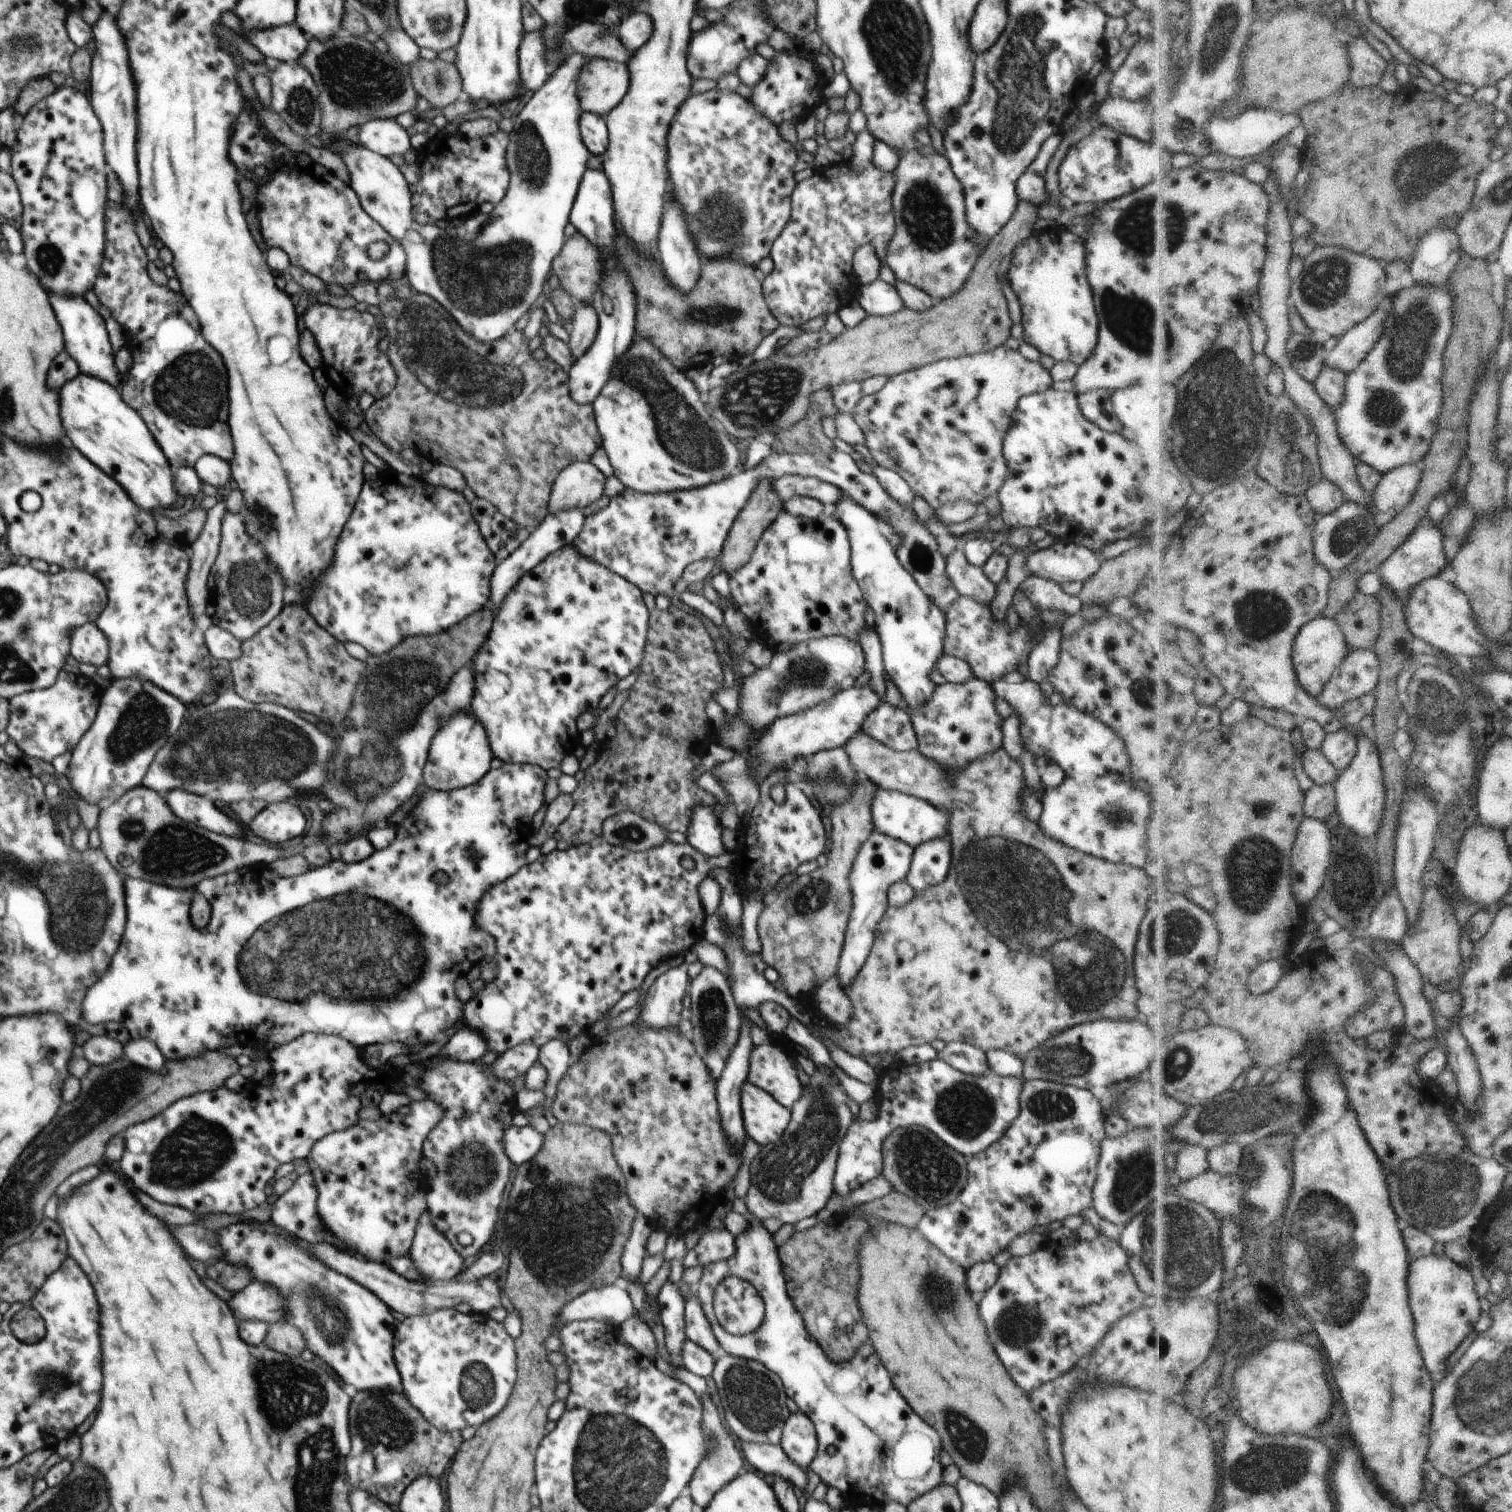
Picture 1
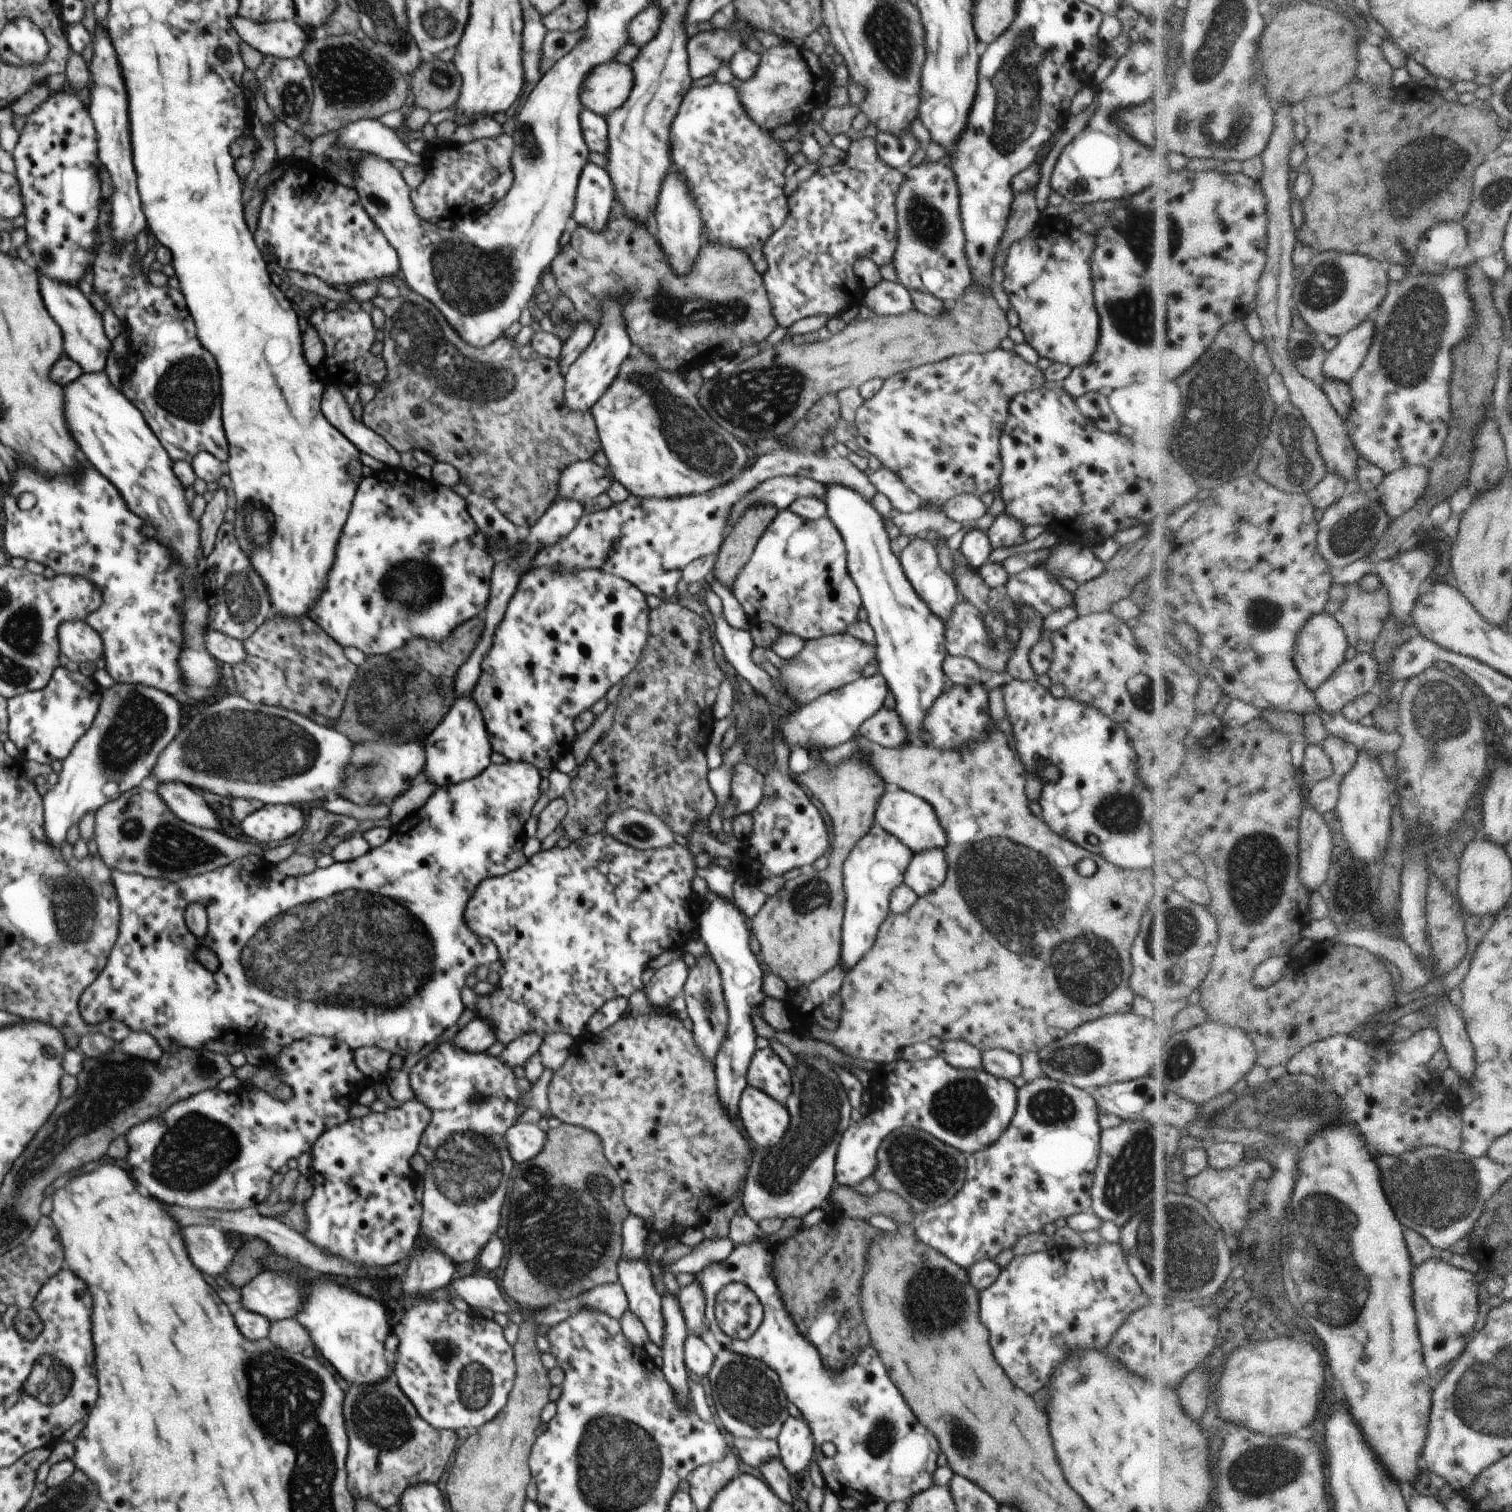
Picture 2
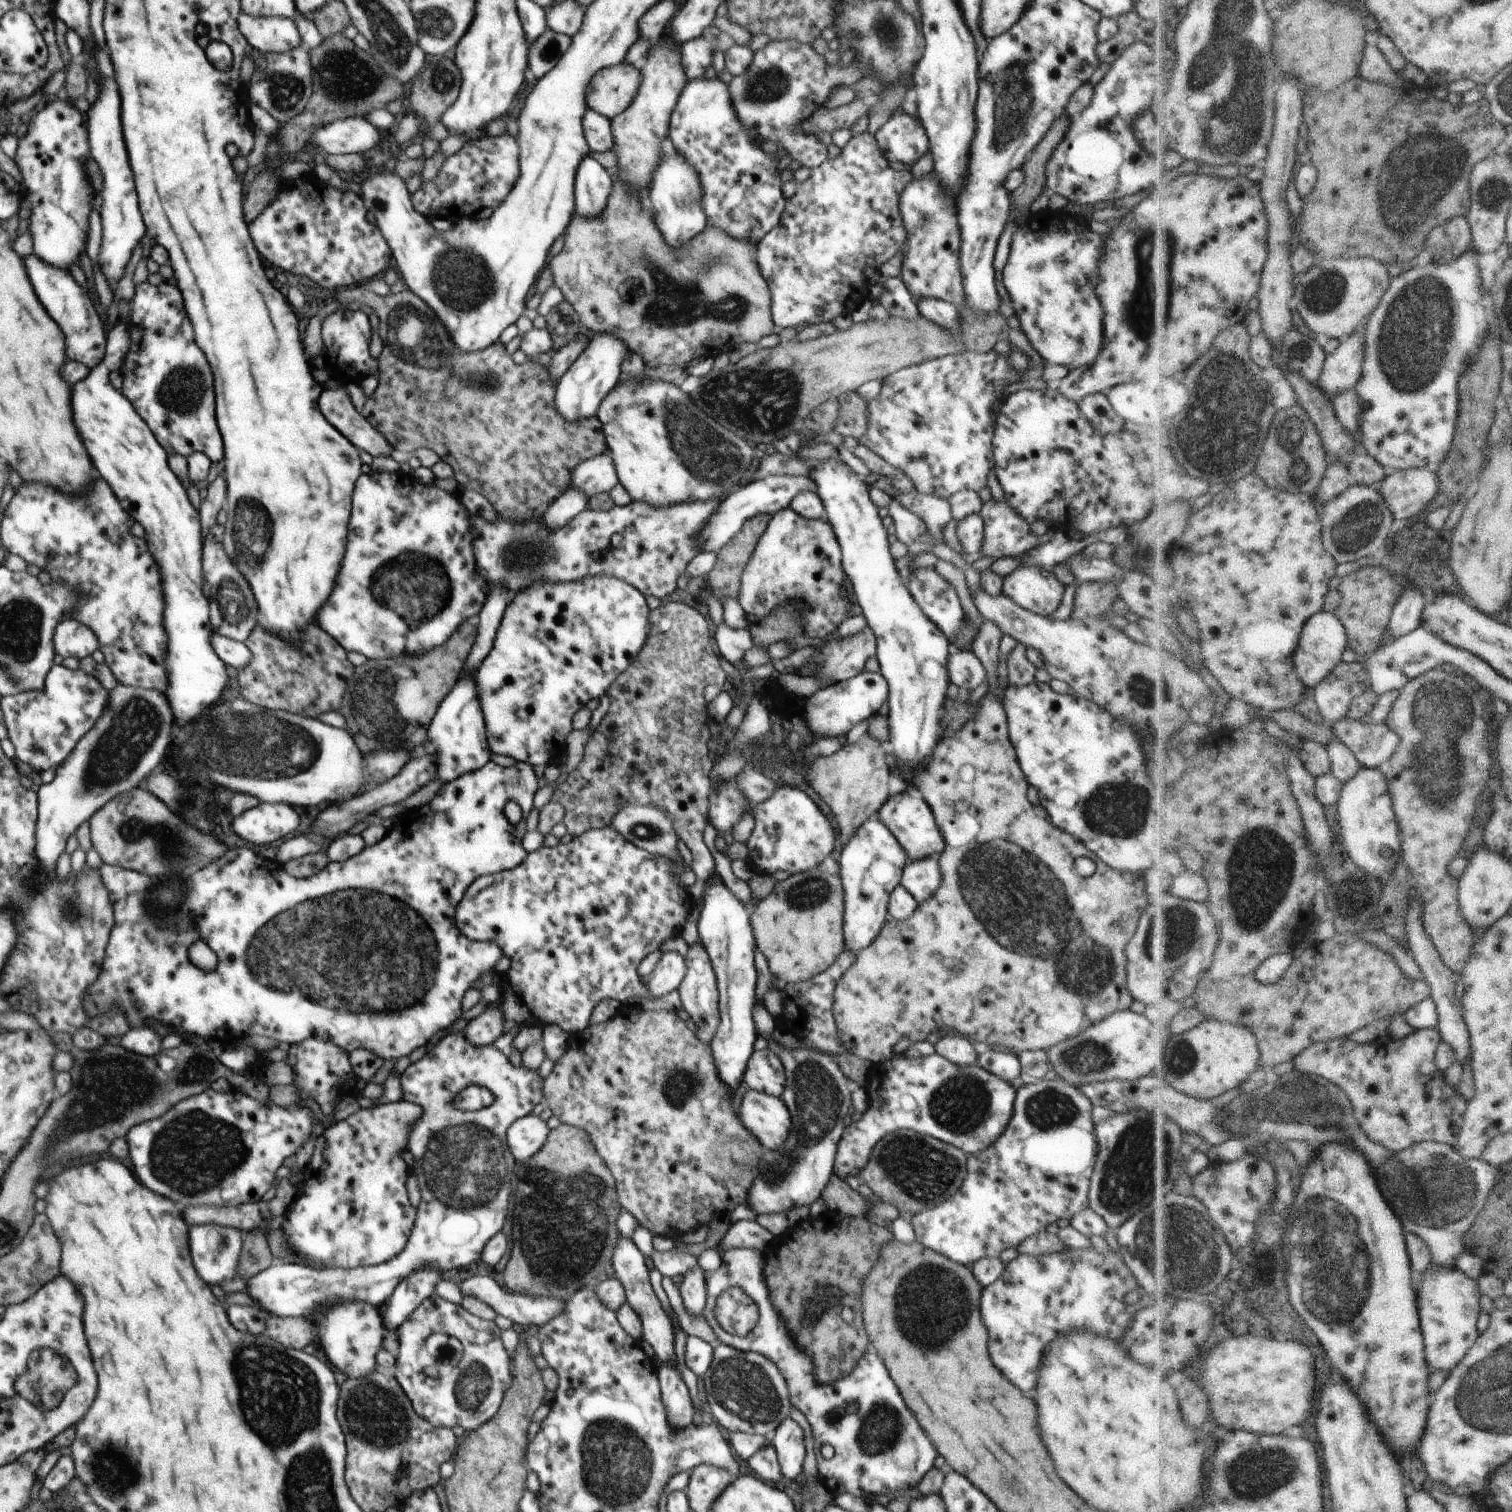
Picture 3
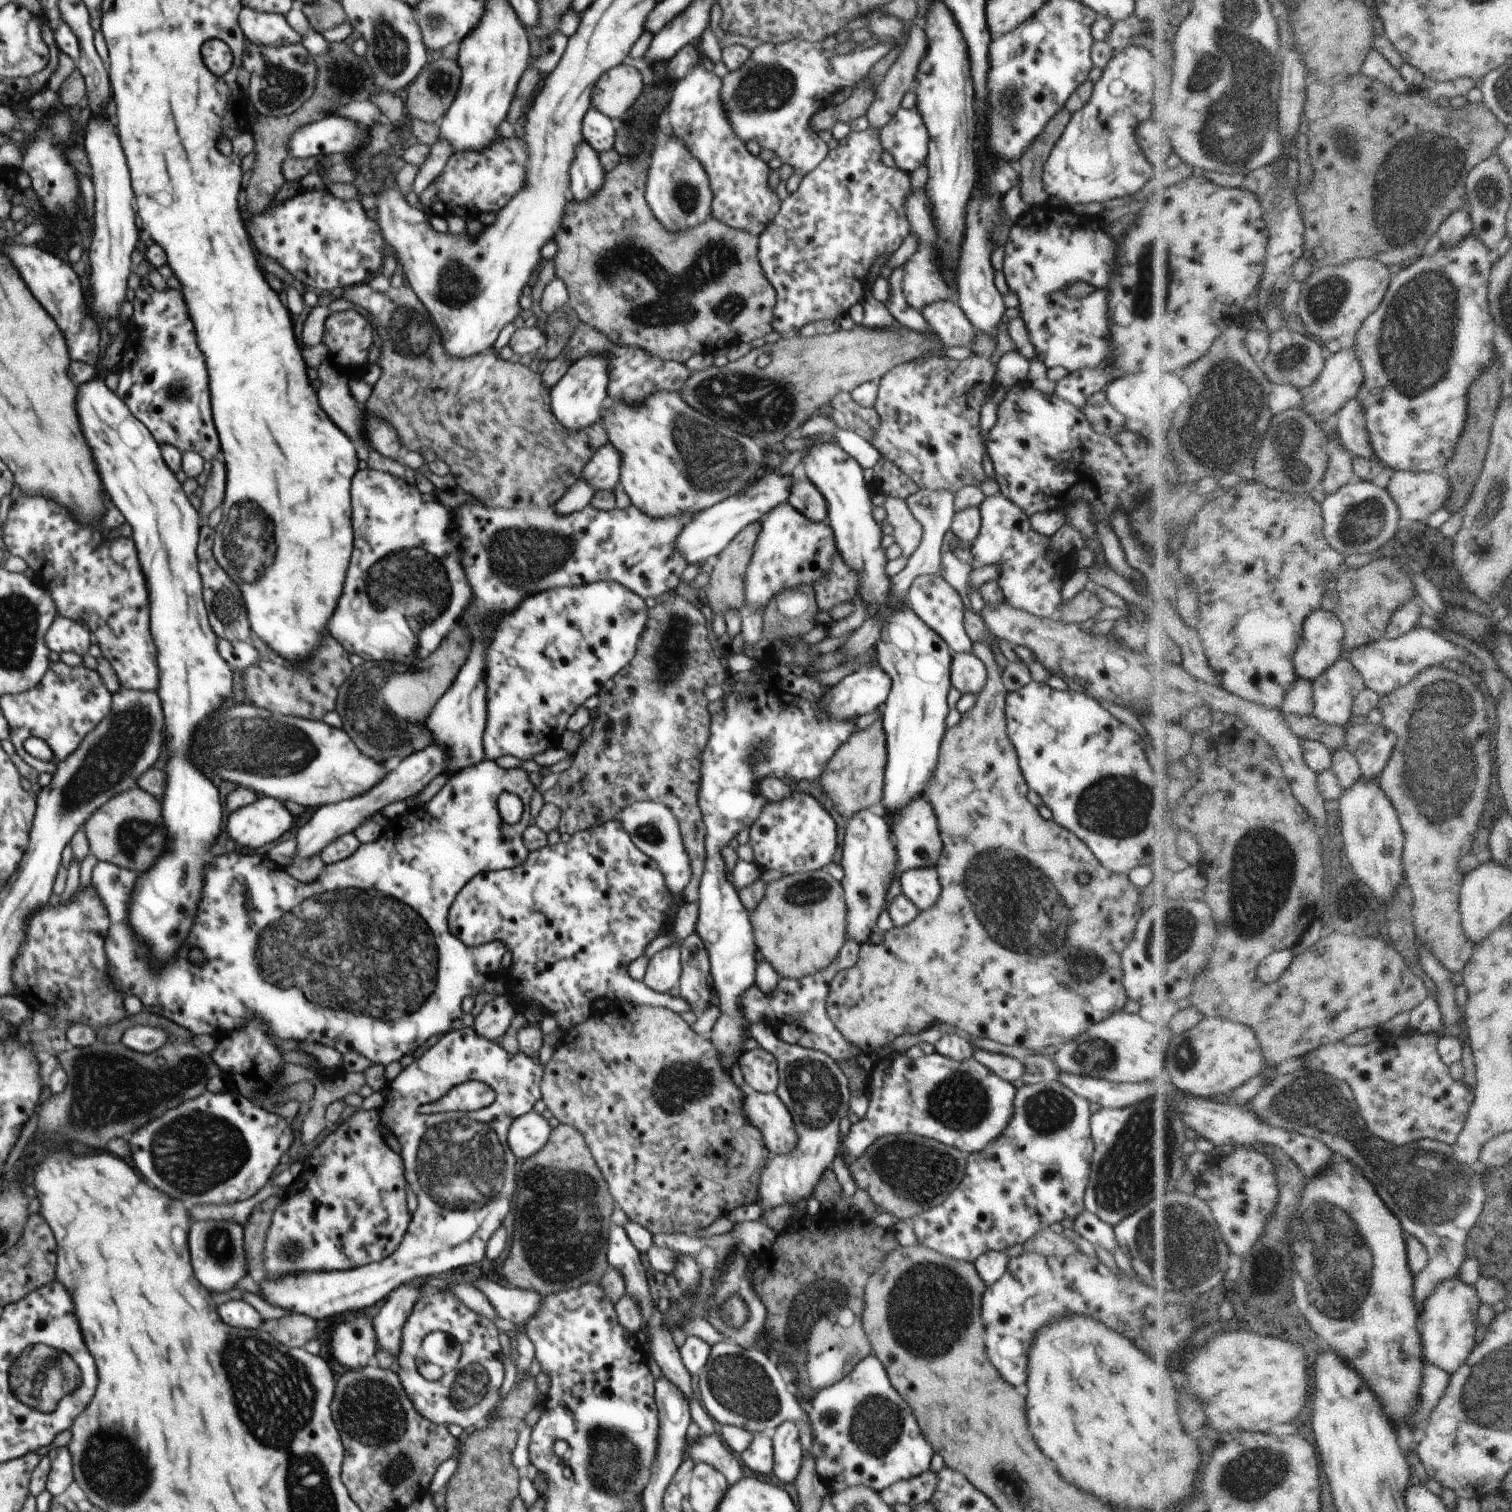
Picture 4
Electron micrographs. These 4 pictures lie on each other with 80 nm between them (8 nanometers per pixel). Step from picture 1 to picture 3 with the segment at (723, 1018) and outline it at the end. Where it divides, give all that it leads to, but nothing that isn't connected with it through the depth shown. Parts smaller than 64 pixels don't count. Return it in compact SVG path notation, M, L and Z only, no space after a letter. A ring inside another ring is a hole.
M700 942L689 946L685 963L687 971L684 980L682 980L677 989L679 990L683 1008L688 1012L690 1019L696 1025L696 1036L702 1043L711 1046L711 1040L713 1039L714 1033L718 1030L718 1025L721 1021L719 990L713 964L711 963L707 950Z

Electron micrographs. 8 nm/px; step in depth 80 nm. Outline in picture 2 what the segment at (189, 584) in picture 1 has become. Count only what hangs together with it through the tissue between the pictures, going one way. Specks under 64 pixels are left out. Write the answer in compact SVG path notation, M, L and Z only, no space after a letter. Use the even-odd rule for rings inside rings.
M218 488L213 493L212 500L207 504L204 514L199 520L199 541L205 558L209 557L214 550L217 532L224 522L224 514L227 509L226 496L226 490Z

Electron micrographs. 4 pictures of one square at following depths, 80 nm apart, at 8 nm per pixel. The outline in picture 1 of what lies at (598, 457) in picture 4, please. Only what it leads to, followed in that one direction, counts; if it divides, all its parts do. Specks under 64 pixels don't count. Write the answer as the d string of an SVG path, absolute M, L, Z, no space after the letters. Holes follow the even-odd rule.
M590 461L572 463L560 471L549 496L549 514L568 509L584 510L604 495L607 476Z

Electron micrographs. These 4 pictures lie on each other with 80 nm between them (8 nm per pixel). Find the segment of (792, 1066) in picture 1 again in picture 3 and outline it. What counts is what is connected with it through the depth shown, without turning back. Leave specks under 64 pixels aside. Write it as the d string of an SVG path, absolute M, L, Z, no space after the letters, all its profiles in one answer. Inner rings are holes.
M770 1048L755 1050L747 1062L743 1081L752 1090L780 1098L787 1081L783 1062Z

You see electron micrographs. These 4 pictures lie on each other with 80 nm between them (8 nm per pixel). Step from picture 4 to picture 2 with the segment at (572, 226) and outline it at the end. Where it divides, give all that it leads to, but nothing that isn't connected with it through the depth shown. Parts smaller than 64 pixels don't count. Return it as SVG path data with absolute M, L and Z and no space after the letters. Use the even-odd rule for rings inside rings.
M619 205L615 207L604 232L594 232L578 225L570 241L552 260L549 269L556 278L557 293L567 296L584 319L597 326L601 317L601 300L610 298L620 301L627 333L633 344L654 358L659 367L673 373L686 373L691 368L704 367L712 362L712 342L718 344L716 352L720 348L722 354L727 354L726 346L732 350L736 346L758 345L774 332L778 324L771 311L763 276L755 271L748 253L718 243L706 244L700 250L694 270L684 278L676 278L660 246L654 242L654 236L644 225L626 217Z

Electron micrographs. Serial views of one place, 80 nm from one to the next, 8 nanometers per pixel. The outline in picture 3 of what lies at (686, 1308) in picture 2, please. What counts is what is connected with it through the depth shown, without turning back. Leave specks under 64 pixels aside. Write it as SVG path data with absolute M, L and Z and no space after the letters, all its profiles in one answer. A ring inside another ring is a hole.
M694 1269L683 1275L683 1282L679 1288L683 1305L695 1317L702 1317L707 1303L705 1285L706 1274L702 1269Z

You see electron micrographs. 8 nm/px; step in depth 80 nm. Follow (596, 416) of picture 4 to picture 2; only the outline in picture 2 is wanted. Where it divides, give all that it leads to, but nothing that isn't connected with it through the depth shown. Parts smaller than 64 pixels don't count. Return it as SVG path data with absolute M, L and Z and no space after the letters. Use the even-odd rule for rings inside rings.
M616 299L601 300L601 317L596 326L594 340L582 351L582 354L569 366L565 374L565 403L573 411L590 411L596 401L615 381L620 365L630 354L633 342L627 333L623 319L623 306Z

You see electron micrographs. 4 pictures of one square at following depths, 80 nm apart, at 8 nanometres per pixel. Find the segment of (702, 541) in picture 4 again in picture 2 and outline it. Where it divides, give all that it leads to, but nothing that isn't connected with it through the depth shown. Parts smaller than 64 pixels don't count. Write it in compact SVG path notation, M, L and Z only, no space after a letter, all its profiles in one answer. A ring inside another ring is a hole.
M786 475L765 480L731 508L728 529L732 528L733 524L745 513L745 510L752 505L772 503L778 510L782 510L788 509L788 506L797 498L823 499L826 493L827 486L813 478Z

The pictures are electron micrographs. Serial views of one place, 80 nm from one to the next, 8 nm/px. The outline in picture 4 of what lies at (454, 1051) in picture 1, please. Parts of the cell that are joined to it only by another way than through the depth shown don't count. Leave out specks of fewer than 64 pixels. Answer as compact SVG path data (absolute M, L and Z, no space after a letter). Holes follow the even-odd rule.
M498 996L486 1003L484 1009L474 1019L473 1029L476 1034L489 1041L504 1035L518 1009L512 1006L506 996Z

